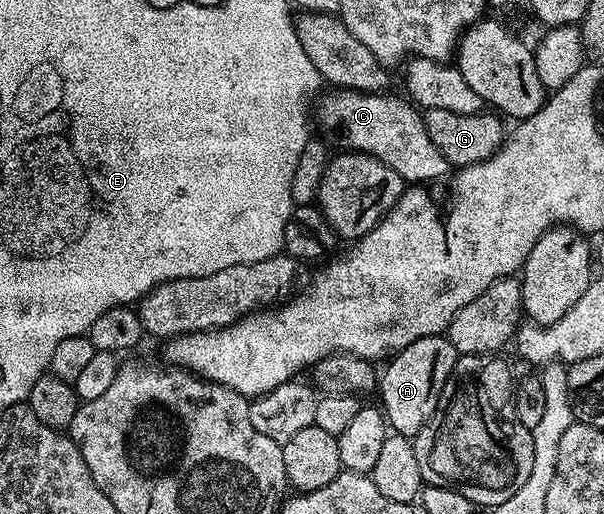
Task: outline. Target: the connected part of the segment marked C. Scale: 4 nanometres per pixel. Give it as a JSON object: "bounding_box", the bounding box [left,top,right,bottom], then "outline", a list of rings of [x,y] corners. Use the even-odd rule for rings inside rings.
{"bounding_box":[317,88,452,186],"outline":[[[346,88],[330,90],[326,97],[323,95],[317,101],[317,127],[319,124],[326,132],[338,132],[347,149],[384,162],[400,174],[403,182],[411,185],[422,186],[427,183],[425,180],[438,180],[446,171],[449,173],[452,166],[444,154],[432,146],[432,138],[428,138],[428,130],[422,121],[422,112],[409,99],[388,95]]]}

